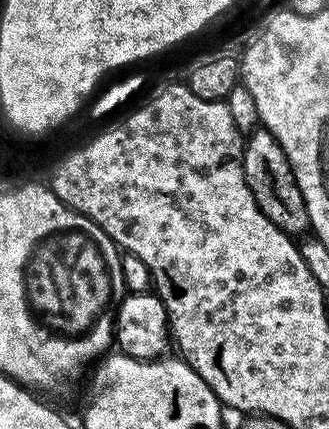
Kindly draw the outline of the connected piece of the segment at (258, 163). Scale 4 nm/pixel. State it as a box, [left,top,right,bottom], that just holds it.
[244,127,309,235]

